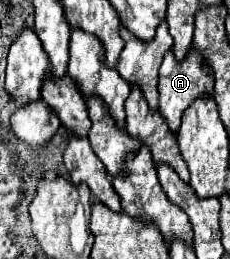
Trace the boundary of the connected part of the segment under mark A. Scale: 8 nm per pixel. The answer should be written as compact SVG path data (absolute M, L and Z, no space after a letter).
M189 49L189 55L185 55L183 63L177 63L173 51L165 53L163 65L159 69L159 111L167 119L167 125L171 131L177 131L181 125L183 111L203 95L213 95L213 75L209 75L209 67L201 63L201 55L197 51Z

